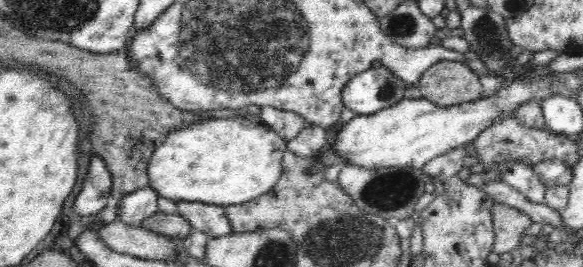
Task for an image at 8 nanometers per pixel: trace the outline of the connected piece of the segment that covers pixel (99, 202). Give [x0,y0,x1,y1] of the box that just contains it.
[73,154,112,216]

